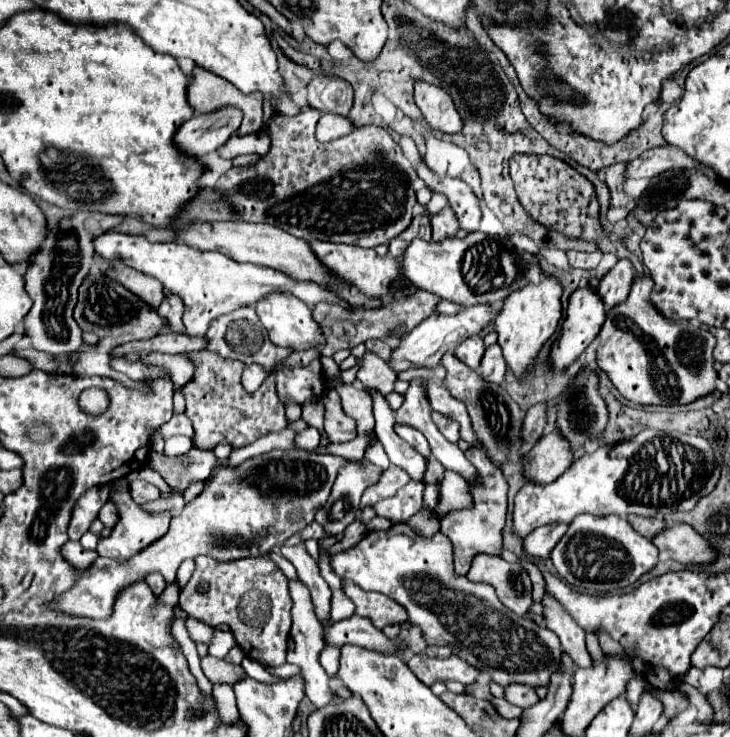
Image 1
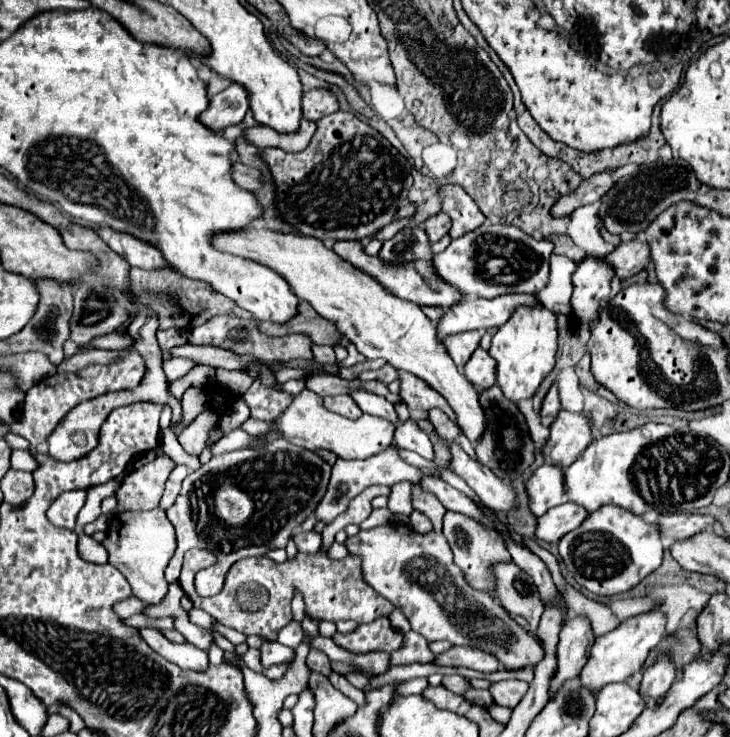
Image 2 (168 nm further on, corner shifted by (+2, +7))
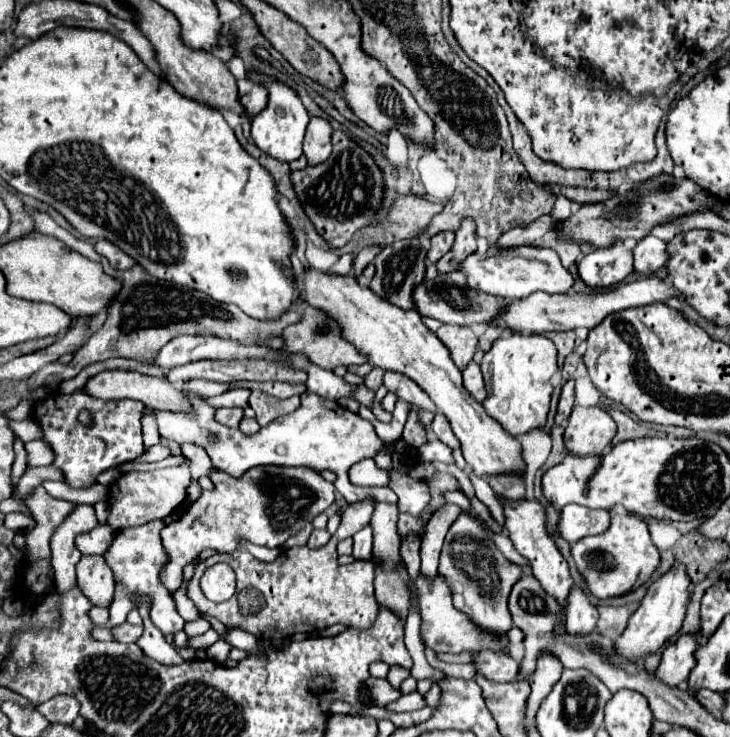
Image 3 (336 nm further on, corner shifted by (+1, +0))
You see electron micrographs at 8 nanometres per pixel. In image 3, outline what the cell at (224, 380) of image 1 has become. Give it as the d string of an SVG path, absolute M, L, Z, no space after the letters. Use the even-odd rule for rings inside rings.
M252 391L250 407L256 413L256 421L264 427L272 419L276 419L278 415L286 415L290 411L296 411L300 407L300 399L296 395L288 397L288 399L276 399L276 397L266 395L262 391Z

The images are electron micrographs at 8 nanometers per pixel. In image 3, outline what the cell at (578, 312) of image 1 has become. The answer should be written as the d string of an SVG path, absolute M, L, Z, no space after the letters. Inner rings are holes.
M614 241L610 247L594 249L578 263L580 279L592 287L618 285L632 273L632 251L624 241Z

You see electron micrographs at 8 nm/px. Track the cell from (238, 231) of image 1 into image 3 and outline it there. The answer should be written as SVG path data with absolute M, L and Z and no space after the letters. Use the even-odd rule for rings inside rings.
M300 271L296 277L300 297L322 311L326 311L332 319L342 325L344 339L354 343L360 353L368 355L374 367L384 371L398 371L412 381L416 381L436 403L440 413L444 413L450 421L454 435L460 441L466 463L472 471L482 477L494 475L518 475L524 477L526 465L522 461L522 447L516 437L508 435L500 423L490 419L480 403L464 389L462 373L450 359L444 343L432 333L420 319L416 311L404 311L394 307L386 299L372 293L368 287L360 287L356 277L336 277L324 271Z

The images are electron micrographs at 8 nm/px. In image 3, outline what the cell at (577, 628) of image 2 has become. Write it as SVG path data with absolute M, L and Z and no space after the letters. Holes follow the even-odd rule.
M572 585L570 589L570 599L566 599L566 631L570 635L576 633L590 633L596 629L596 621L598 621L598 611L596 607L590 603L588 595Z

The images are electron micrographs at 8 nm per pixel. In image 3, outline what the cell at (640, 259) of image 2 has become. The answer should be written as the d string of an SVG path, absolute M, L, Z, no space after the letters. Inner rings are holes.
M652 235L642 239L634 247L634 271L642 273L642 275L656 273L660 267L664 267L668 263L666 247L668 247L666 241L652 237Z

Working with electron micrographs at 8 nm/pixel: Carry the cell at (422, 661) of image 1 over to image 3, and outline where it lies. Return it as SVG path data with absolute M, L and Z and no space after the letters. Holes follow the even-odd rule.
M480 651L476 655L478 673L492 681L514 681L520 663L508 651Z

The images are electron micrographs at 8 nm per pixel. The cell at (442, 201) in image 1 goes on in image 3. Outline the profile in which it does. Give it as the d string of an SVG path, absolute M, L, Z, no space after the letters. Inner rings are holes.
M354 254L342 255L339 262L331 269L331 273L335 275L346 275L352 269Z

